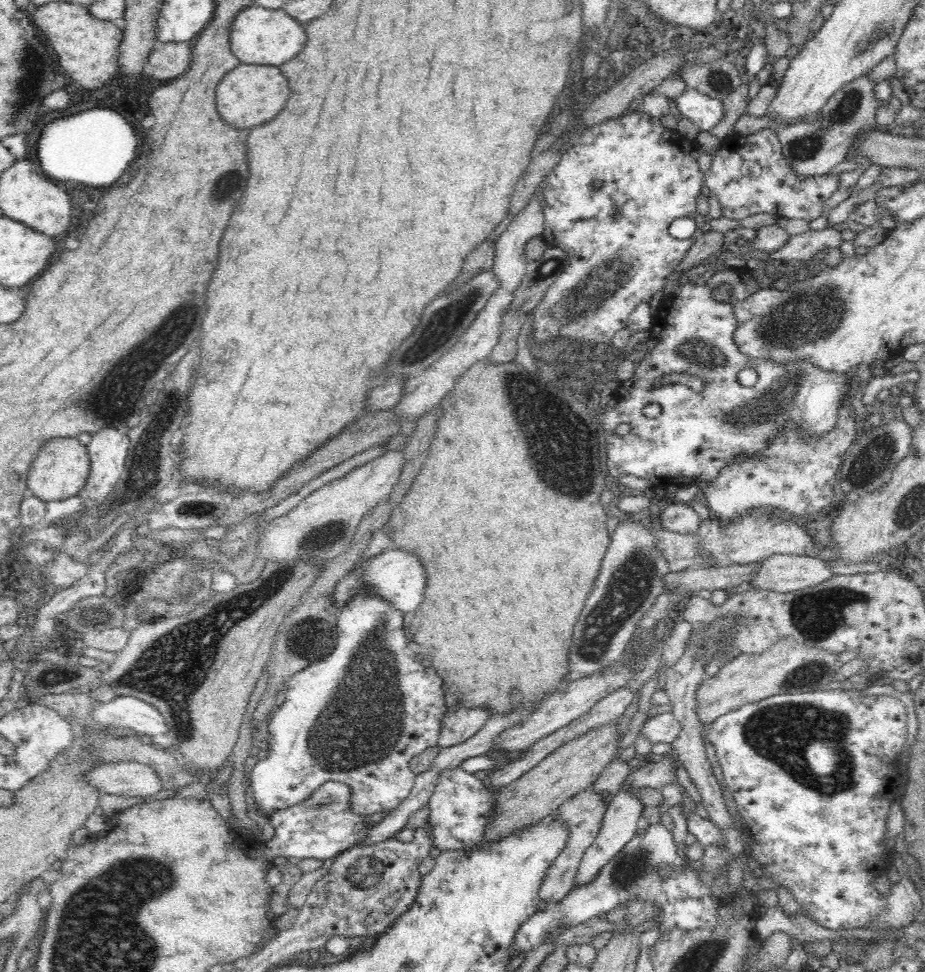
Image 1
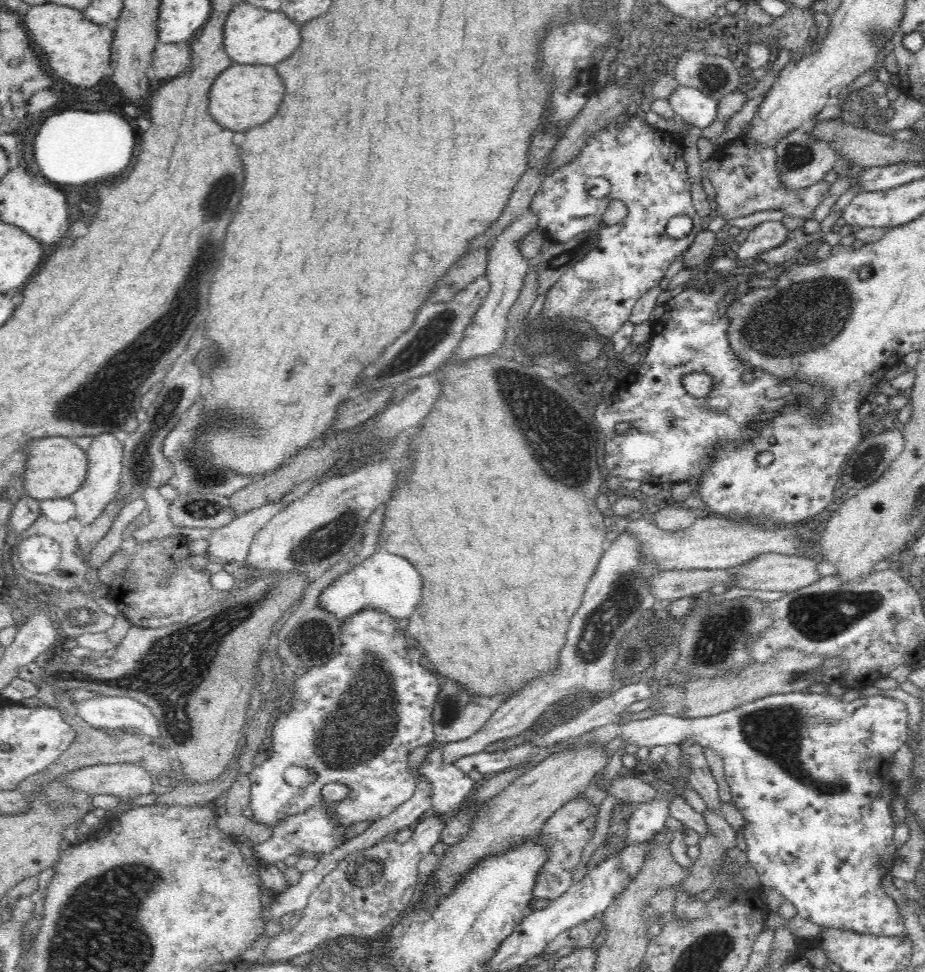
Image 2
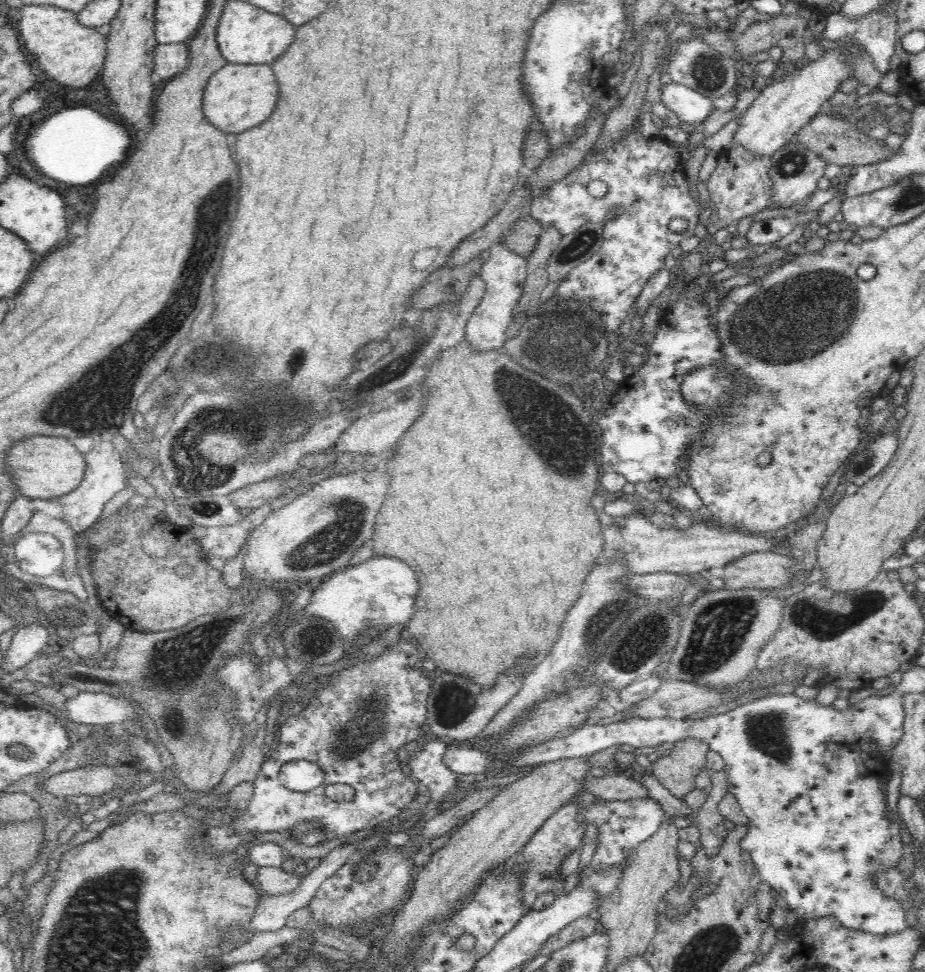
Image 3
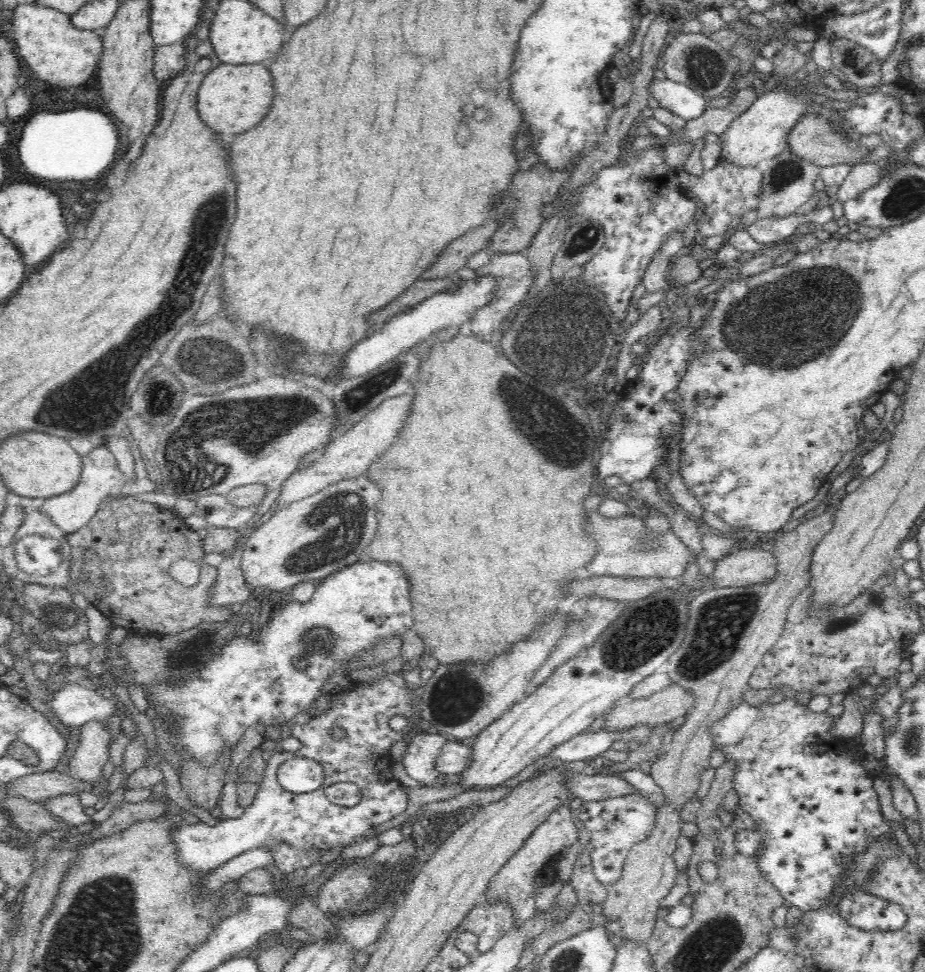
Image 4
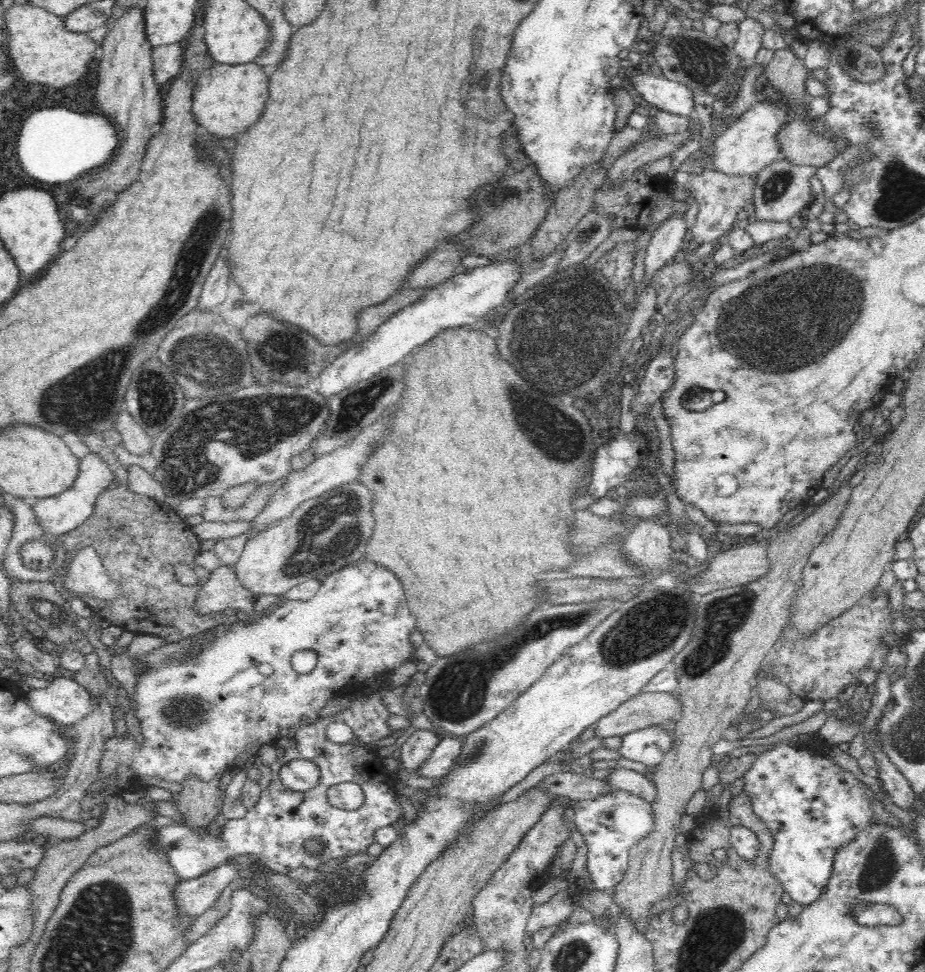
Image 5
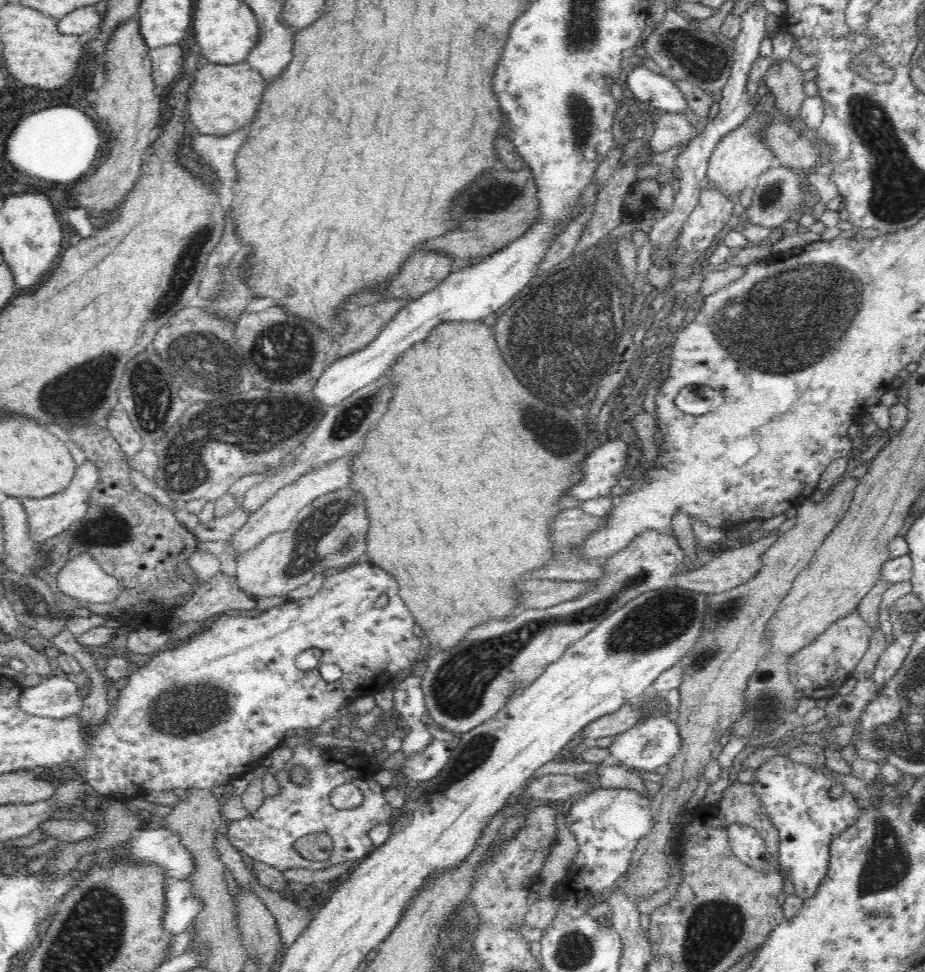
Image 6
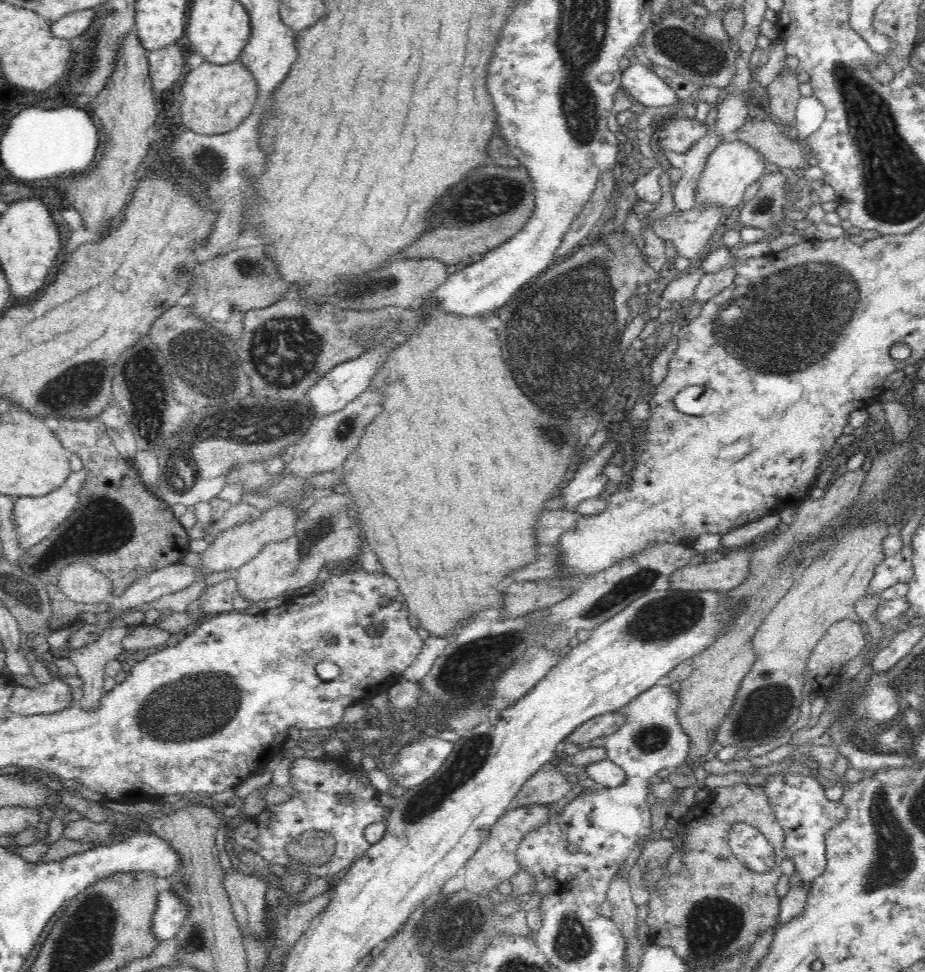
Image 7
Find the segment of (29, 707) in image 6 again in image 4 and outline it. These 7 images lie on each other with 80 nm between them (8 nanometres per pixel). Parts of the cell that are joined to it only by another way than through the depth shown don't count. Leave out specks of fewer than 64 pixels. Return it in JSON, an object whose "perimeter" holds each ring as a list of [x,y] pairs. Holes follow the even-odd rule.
{"perimeter":[[[58,679],[65,685],[54,691],[52,699],[45,702],[45,705],[51,708],[64,725],[80,726],[90,719],[104,721],[114,714],[116,709],[122,709],[108,693],[101,694],[76,683]]]}

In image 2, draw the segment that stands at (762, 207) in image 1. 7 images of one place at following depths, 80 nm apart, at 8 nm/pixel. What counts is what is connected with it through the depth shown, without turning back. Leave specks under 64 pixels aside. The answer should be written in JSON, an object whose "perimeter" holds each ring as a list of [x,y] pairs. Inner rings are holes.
{"perimeter":[[[743,135],[736,138],[731,145],[723,145],[716,150],[710,159],[709,177],[716,192],[717,216],[726,221],[770,209],[782,210],[786,216],[808,220],[816,206],[828,197],[830,188],[822,180],[800,190],[787,190],[781,185],[782,178],[778,175],[775,148],[756,144]]]}

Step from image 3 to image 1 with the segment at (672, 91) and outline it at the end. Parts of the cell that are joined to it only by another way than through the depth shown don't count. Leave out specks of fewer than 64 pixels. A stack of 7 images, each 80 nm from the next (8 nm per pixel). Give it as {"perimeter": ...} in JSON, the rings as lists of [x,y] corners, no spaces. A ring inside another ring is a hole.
{"perimeter":[[[686,88],[675,103],[688,120],[691,120],[701,131],[709,131],[725,115],[725,102],[706,96],[695,88]]]}

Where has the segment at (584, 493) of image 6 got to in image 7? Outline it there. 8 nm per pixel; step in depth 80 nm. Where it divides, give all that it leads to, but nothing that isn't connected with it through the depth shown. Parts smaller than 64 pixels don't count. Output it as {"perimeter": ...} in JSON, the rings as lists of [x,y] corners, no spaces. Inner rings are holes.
{"perimeter":[[[616,442],[605,445],[571,474],[566,486],[558,494],[564,504],[562,511],[574,511],[580,502],[598,497],[605,490],[609,478],[603,473],[603,466],[608,465],[609,459],[616,453],[616,448]]]}

